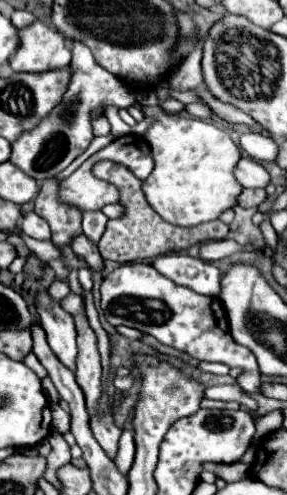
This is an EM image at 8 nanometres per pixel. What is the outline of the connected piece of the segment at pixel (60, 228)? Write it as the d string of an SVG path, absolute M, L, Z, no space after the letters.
M47 178L35 198L35 212L47 220L54 245L70 244L73 236L81 234L81 210L59 200L59 180Z

